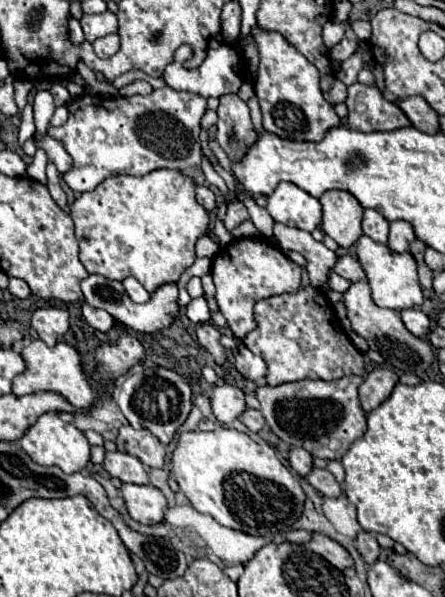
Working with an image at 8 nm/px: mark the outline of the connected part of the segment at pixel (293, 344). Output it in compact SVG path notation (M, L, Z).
M311 283L299 287L295 293L283 293L273 295L267 299L261 299L255 303L255 321L257 327L245 335L243 343L253 353L259 353L267 363L267 377L265 381L269 385L281 385L289 381L301 381L301 379L341 379L343 375L365 375L365 361L363 355L353 347L349 337L343 333L343 329L337 325L333 329L333 305L327 299L327 295L321 289L315 289Z

